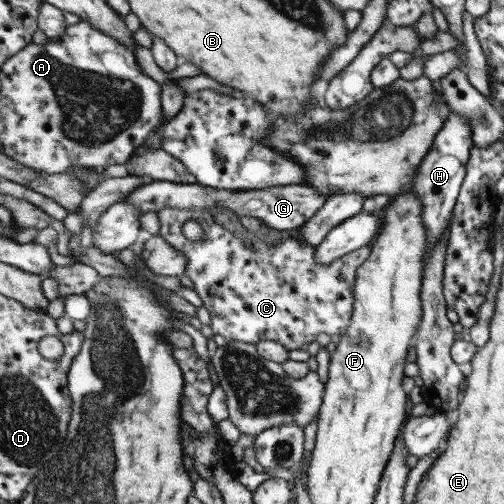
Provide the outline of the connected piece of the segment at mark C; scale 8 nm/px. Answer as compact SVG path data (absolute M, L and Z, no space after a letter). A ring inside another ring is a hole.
M167 207L161 209L158 215L161 221L160 235L173 248L181 250L189 260L186 276L194 283L192 290L198 294L211 314L210 327L215 335L223 337L227 342L259 344L262 341L275 340L289 350L306 350L307 344L313 342L319 334L337 334L341 337L348 331L355 299L356 271L369 256L369 245L347 252L331 263L317 263L313 259L314 246L299 239L296 231L275 244L273 238L267 242L251 232L249 239L237 237L239 234L220 225L207 209ZM189 220L202 226L204 234L200 239L189 240L183 234L183 226Z

